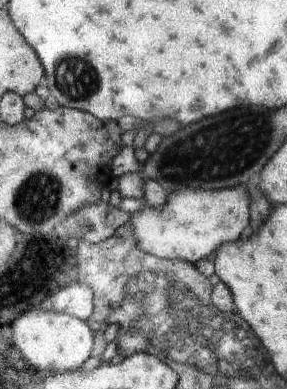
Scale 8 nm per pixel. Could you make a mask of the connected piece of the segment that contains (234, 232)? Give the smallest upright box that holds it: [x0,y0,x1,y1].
[129,186,251,263]

